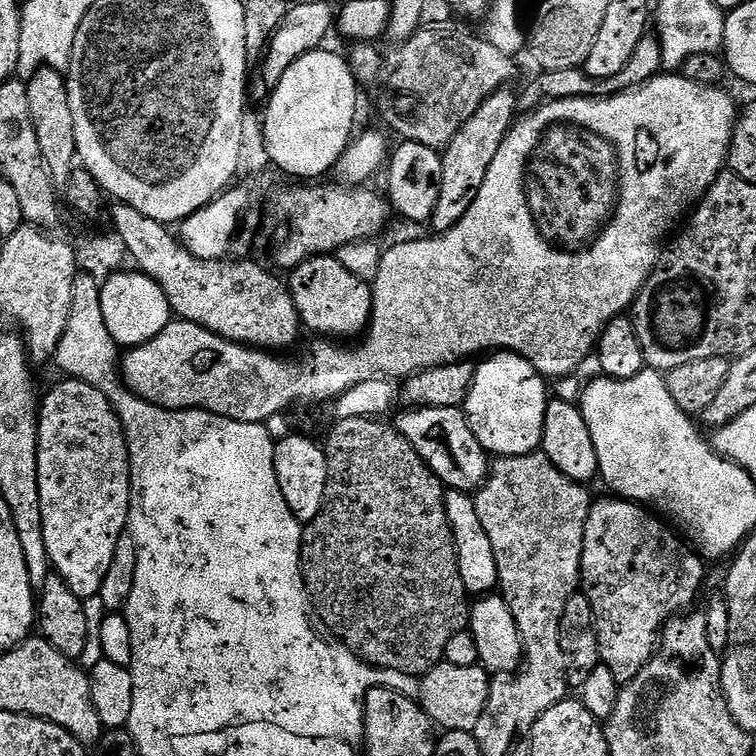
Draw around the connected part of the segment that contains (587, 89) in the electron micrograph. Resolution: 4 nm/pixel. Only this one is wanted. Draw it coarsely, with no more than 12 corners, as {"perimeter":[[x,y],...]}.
{"perimeter":[[660,37],[638,42],[611,78],[583,67],[541,72],[519,89],[527,114],[550,100],[617,96],[661,75]]}

